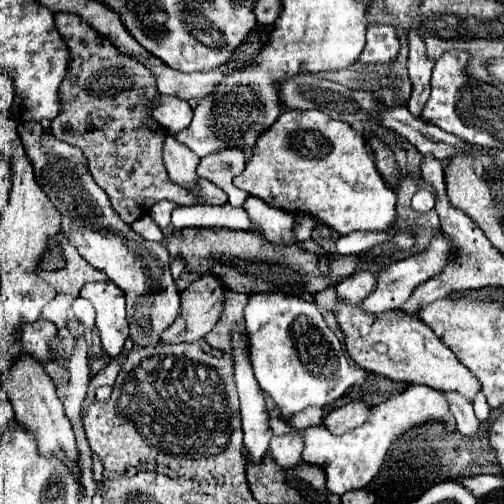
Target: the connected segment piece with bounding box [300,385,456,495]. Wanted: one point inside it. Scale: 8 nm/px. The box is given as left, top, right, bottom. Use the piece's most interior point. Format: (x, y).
(350, 462)

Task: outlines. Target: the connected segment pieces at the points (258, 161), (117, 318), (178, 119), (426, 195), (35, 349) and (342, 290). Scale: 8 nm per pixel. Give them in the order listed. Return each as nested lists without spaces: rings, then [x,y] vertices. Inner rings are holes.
[[[314,109],[284,111],[278,121],[258,139],[252,159],[246,163],[240,177],[234,179],[234,185],[292,215],[318,217],[340,235],[348,235],[352,231],[386,231],[396,221],[396,191],[388,187],[378,173],[366,139],[348,123],[334,121]]]
[[[112,281],[86,283],[80,291],[82,299],[88,299],[96,309],[96,327],[100,331],[102,347],[110,357],[116,357],[128,337],[124,293]]]
[[[158,95],[154,101],[148,101],[148,107],[152,109],[152,117],[170,133],[186,129],[192,121],[192,107],[188,107],[188,101],[174,95]]]
[[[428,189],[416,191],[416,195],[412,197],[412,207],[416,211],[430,211],[430,209],[434,209],[434,195]]]
[[[40,317],[34,323],[25,323],[21,327],[20,341],[24,355],[30,355],[38,363],[46,365],[52,361],[52,339],[58,335],[58,329],[52,321]]]
[[[356,271],[352,277],[336,287],[336,295],[342,303],[358,305],[376,287],[376,275],[370,271]]]

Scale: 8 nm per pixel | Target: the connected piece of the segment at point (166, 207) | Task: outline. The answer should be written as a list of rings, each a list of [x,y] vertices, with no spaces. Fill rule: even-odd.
[[[162,200],[160,203],[156,203],[152,209],[150,209],[150,217],[156,222],[156,224],[161,228],[164,229],[170,224],[170,220],[162,220],[164,217],[170,216],[172,211],[177,207],[178,205],[174,202],[168,201],[168,200]]]

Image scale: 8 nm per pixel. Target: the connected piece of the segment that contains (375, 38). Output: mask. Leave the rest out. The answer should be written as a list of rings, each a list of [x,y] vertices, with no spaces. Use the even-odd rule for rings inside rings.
[[[370,23],[366,31],[366,47],[358,57],[358,63],[390,63],[398,57],[400,41],[396,35],[394,25],[382,25],[382,23]]]

